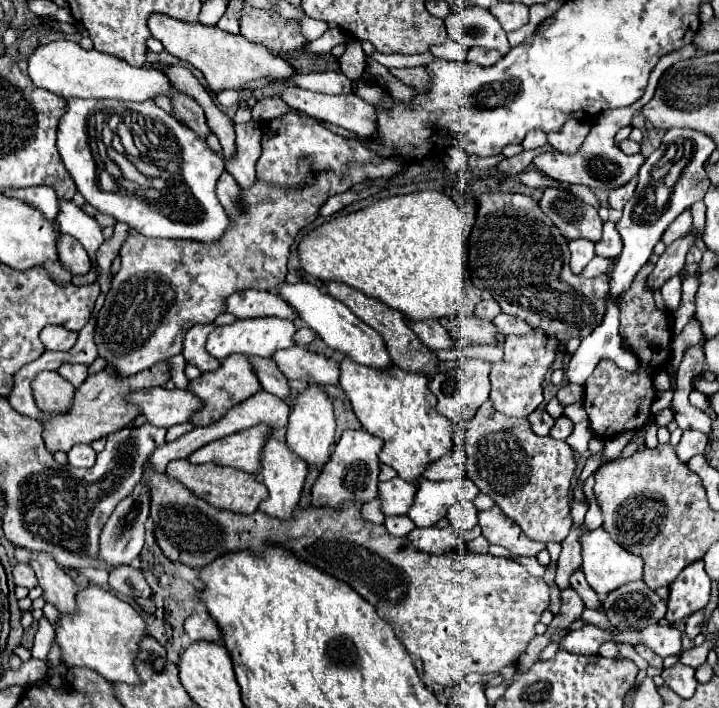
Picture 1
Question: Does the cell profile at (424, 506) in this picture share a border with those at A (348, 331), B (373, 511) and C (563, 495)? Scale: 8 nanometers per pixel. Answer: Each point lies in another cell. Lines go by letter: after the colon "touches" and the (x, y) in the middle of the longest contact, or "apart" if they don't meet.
A: apart
B: apart
C: touches (474, 483)

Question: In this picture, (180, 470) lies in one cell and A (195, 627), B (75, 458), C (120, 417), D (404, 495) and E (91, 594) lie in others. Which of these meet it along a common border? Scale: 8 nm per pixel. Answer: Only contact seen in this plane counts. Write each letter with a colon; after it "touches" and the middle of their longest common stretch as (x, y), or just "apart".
A: apart
B: apart
C: apart
D: apart
E: apart

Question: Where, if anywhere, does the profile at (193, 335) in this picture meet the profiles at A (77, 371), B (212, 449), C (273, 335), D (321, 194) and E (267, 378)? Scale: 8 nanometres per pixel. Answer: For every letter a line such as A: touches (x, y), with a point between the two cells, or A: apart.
A: apart
B: apart
C: touches (206, 343)
D: touches (191, 327)
E: apart

